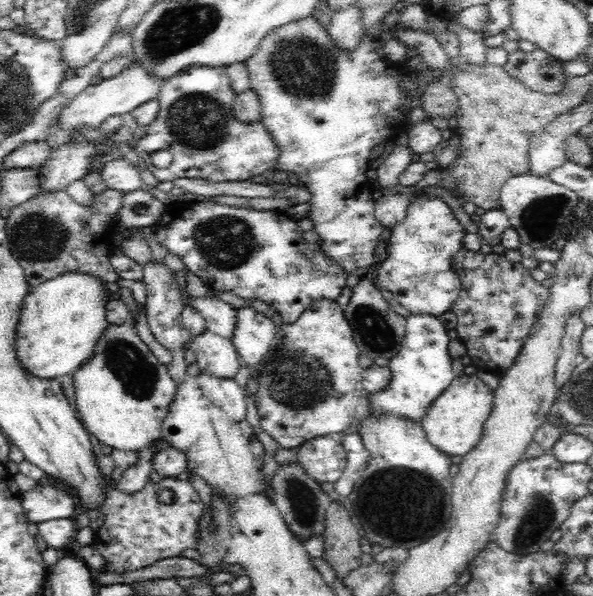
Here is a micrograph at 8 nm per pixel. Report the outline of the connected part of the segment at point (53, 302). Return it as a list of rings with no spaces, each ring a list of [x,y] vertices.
[[[64,273],[64,275],[58,275],[54,279],[44,281],[36,287],[32,287],[28,295],[25,297],[23,308],[19,317],[19,322],[16,328],[16,357],[20,362],[21,367],[25,371],[29,371],[31,375],[37,377],[38,379],[61,379],[64,375],[72,373],[74,369],[78,369],[86,357],[90,357],[93,354],[93,349],[96,347],[97,341],[100,339],[101,333],[109,326],[105,311],[105,305],[107,299],[109,298],[110,291],[106,288],[106,281],[101,281],[101,279],[96,279],[93,275],[88,275],[87,273]]]

